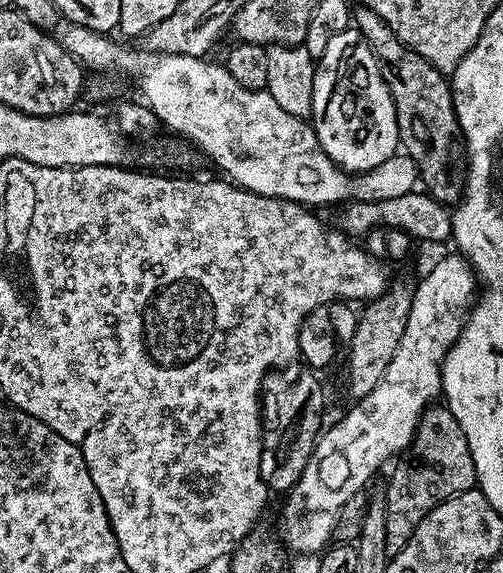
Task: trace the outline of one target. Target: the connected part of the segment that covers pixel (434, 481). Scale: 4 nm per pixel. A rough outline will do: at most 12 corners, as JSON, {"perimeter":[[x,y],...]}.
{"perimeter":[[422,413],[384,489],[390,557],[478,483],[460,422]]}

